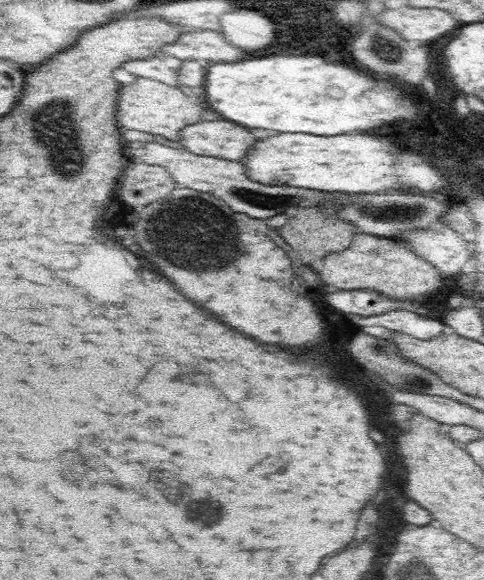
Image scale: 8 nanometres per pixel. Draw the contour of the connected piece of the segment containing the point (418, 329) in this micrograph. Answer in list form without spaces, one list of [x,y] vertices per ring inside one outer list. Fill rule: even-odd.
[[[386,310],[382,314],[348,314],[346,318],[354,324],[356,329],[360,326],[382,326],[398,331],[414,338],[427,339],[440,335],[447,328],[438,318],[415,313],[414,311]]]

